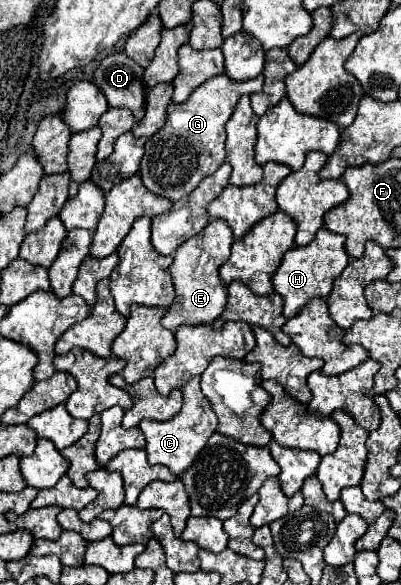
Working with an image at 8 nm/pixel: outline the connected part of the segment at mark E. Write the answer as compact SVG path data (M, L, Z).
M210 220L208 226L186 240L176 252L174 252L174 262L168 268L174 280L174 290L176 298L168 312L162 316L160 324L168 330L176 330L180 324L210 324L214 318L220 316L226 304L226 284L218 276L218 268L228 260L230 248L232 248L232 230L224 220Z

